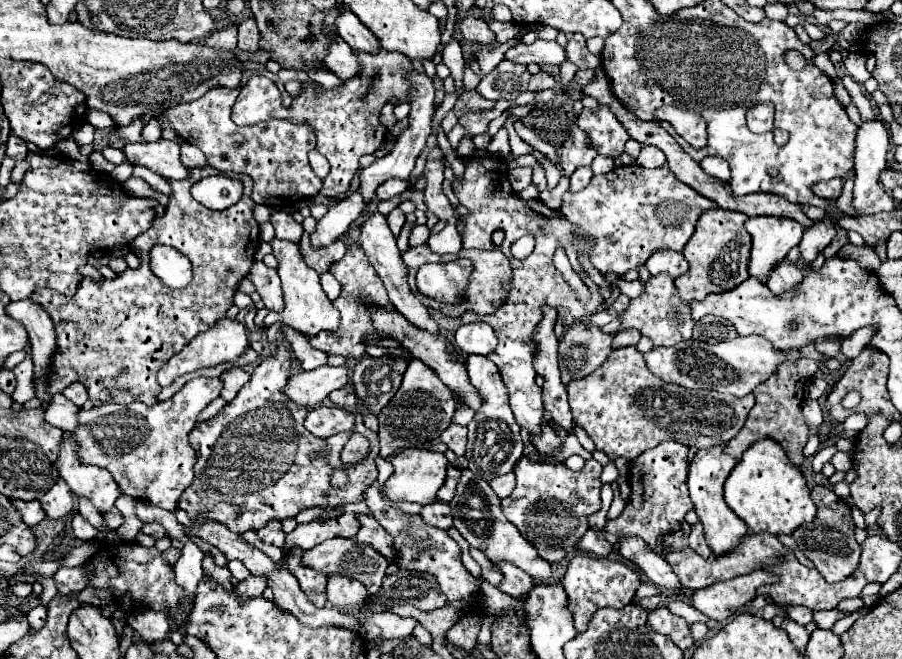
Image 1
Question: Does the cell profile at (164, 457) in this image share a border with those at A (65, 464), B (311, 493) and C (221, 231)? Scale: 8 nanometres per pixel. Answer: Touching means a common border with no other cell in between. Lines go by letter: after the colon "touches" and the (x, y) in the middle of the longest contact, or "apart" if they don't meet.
A: touches (95, 464)
B: touches (193, 466)
C: touches (130, 403)

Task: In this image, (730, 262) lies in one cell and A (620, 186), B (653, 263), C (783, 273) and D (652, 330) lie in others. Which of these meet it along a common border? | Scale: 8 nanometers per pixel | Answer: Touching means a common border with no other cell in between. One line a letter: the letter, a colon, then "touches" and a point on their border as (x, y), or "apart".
A: touches (695, 225)
B: touches (687, 263)
C: apart
D: touches (678, 293)

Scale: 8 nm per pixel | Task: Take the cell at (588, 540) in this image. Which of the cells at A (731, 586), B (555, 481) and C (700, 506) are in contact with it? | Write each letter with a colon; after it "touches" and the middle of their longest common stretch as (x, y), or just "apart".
A: apart
B: touches (578, 540)
C: apart

